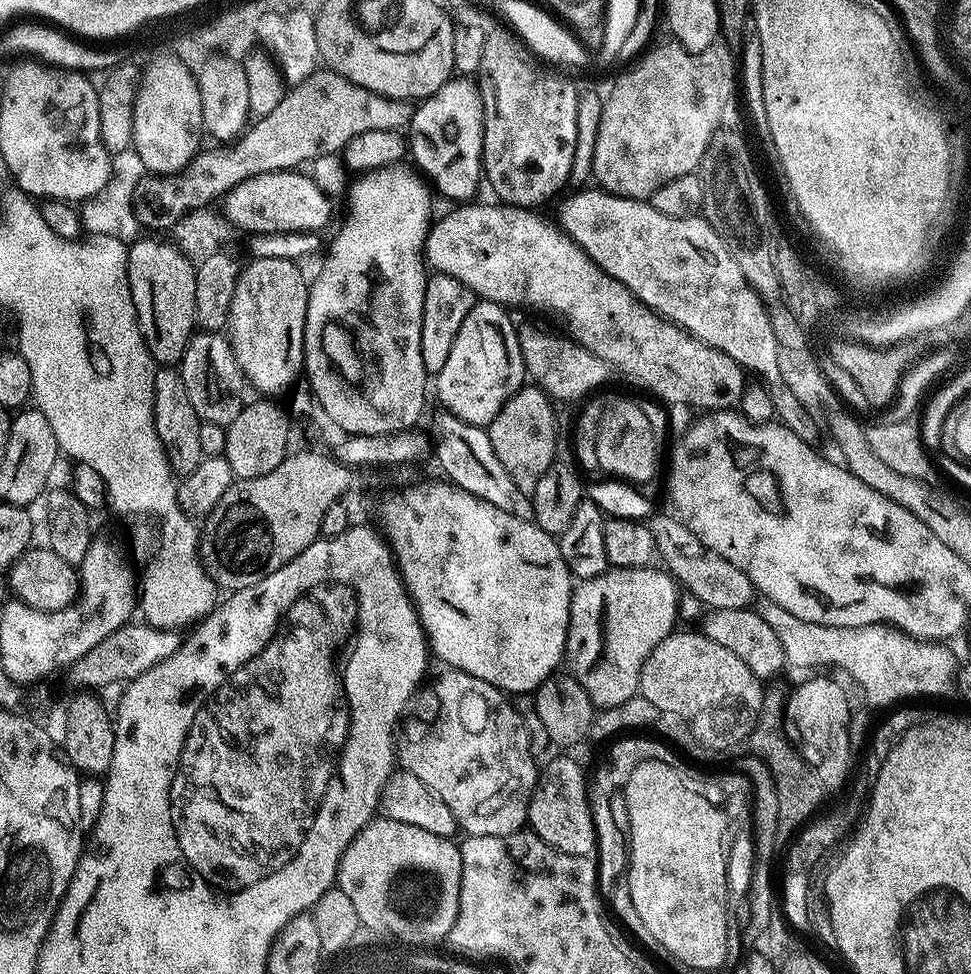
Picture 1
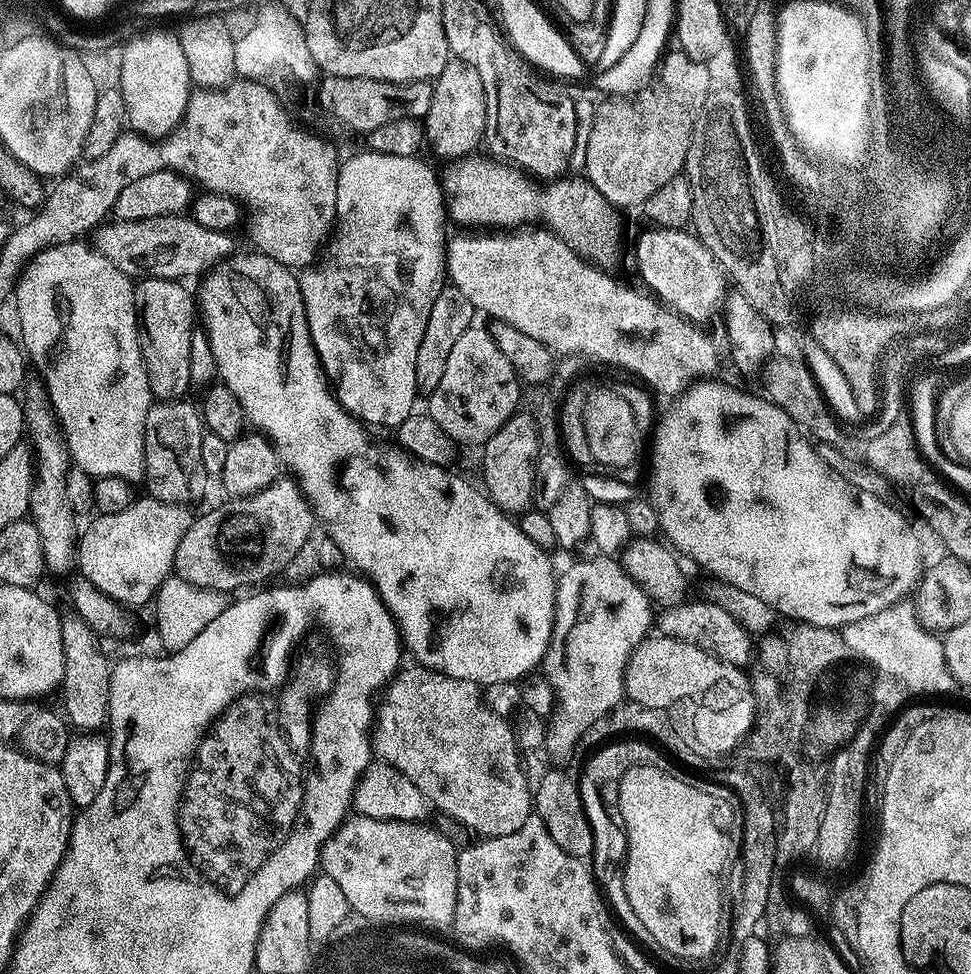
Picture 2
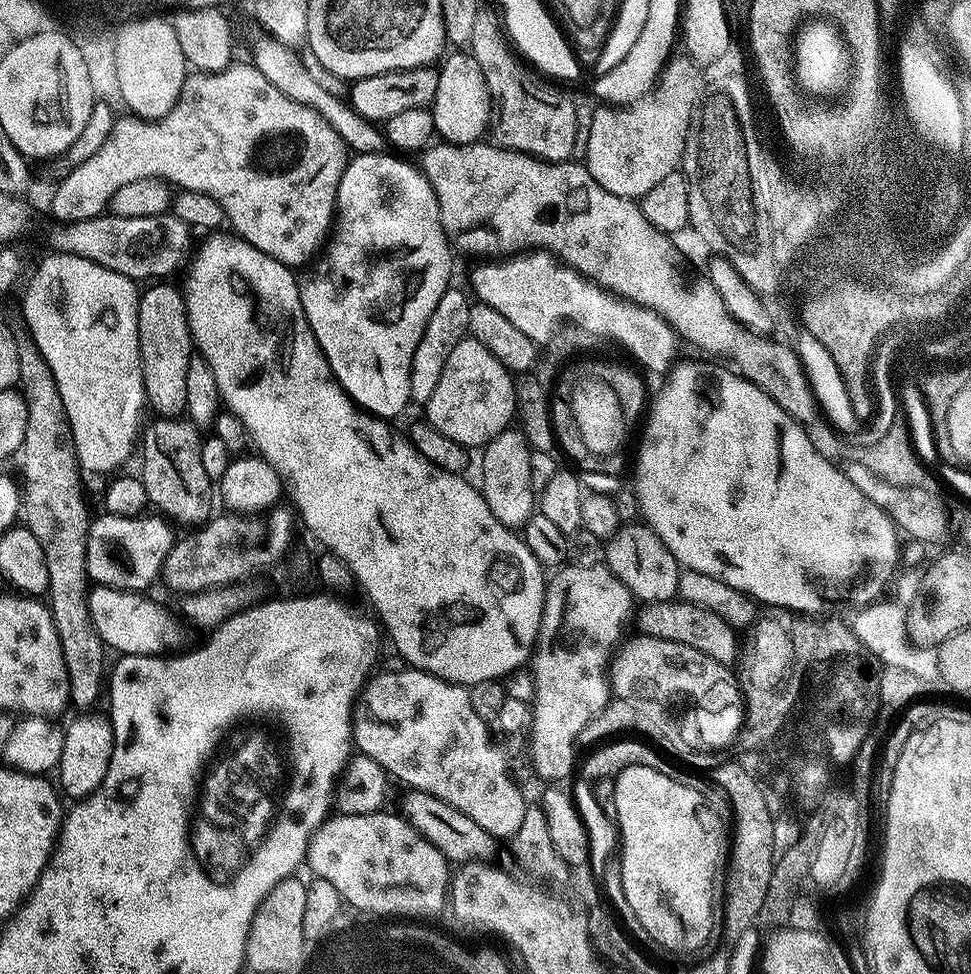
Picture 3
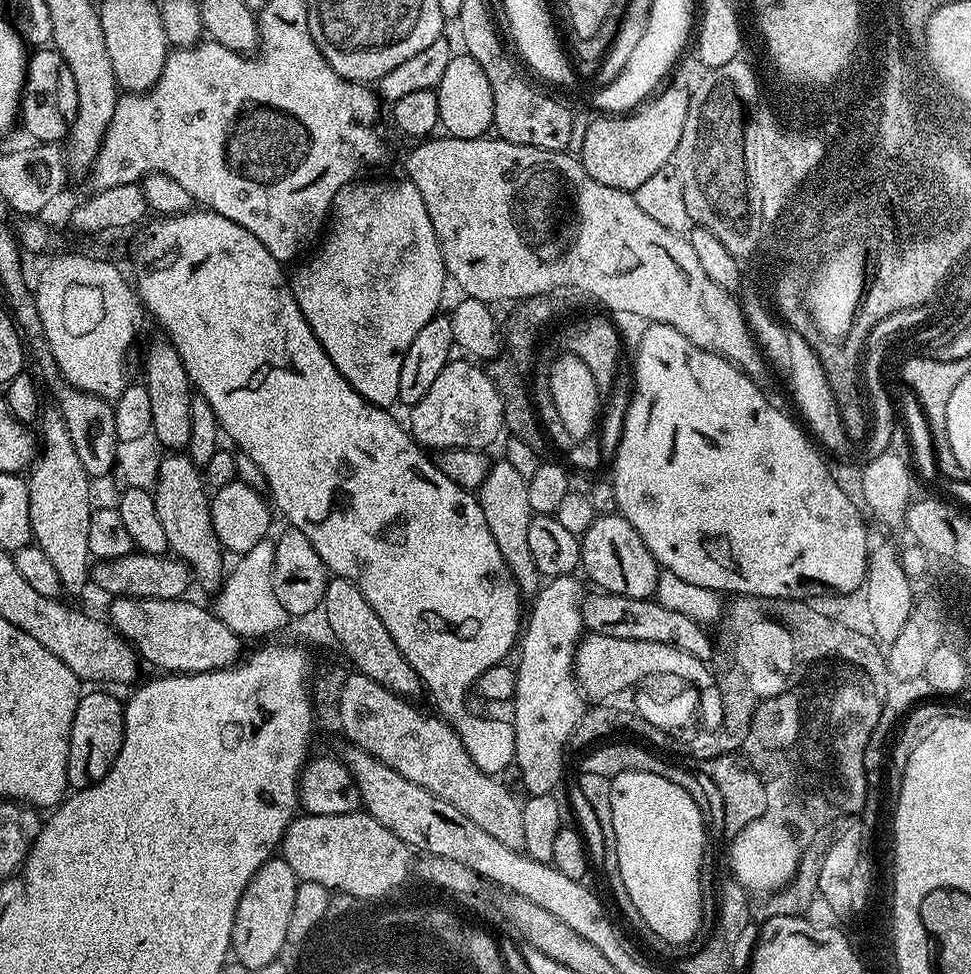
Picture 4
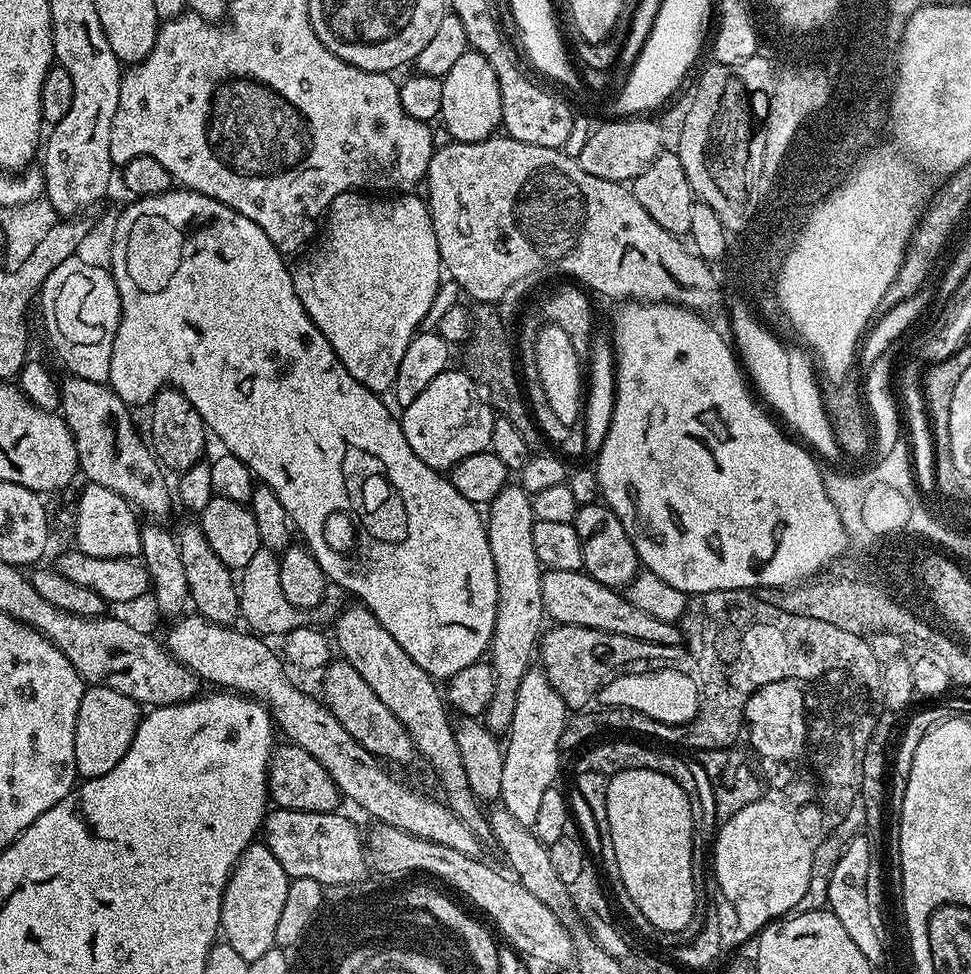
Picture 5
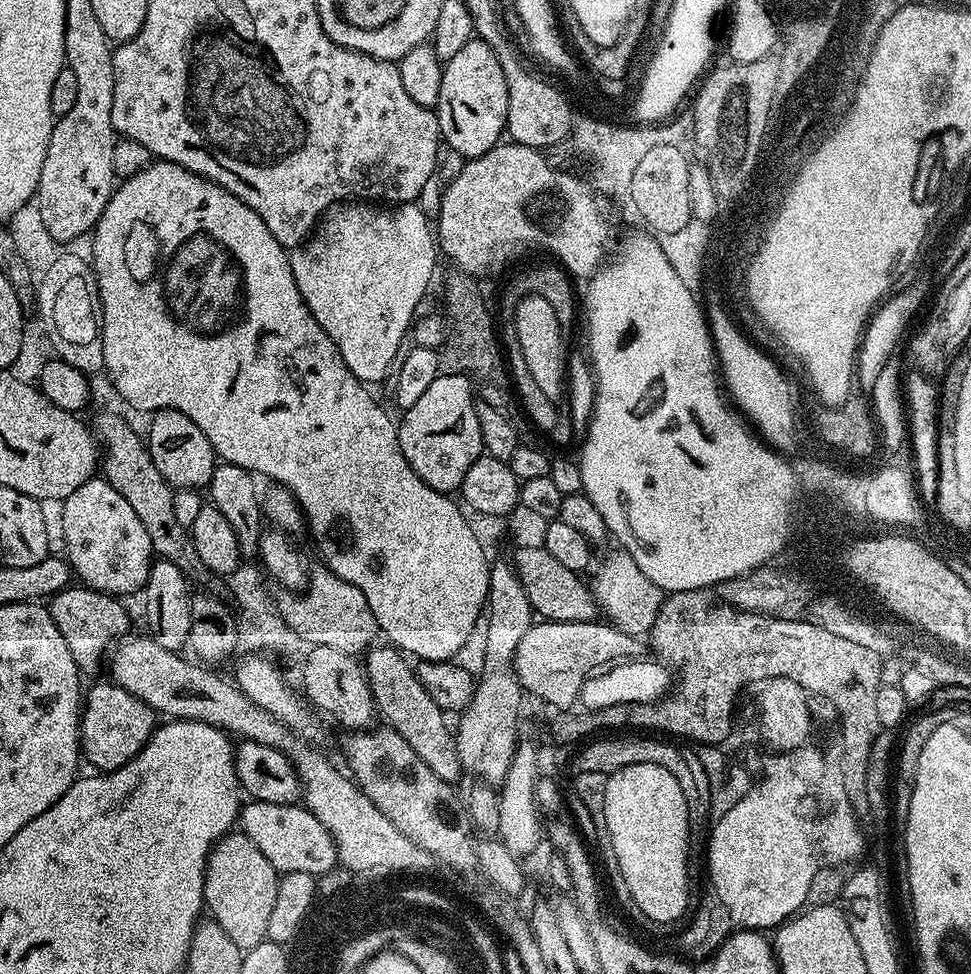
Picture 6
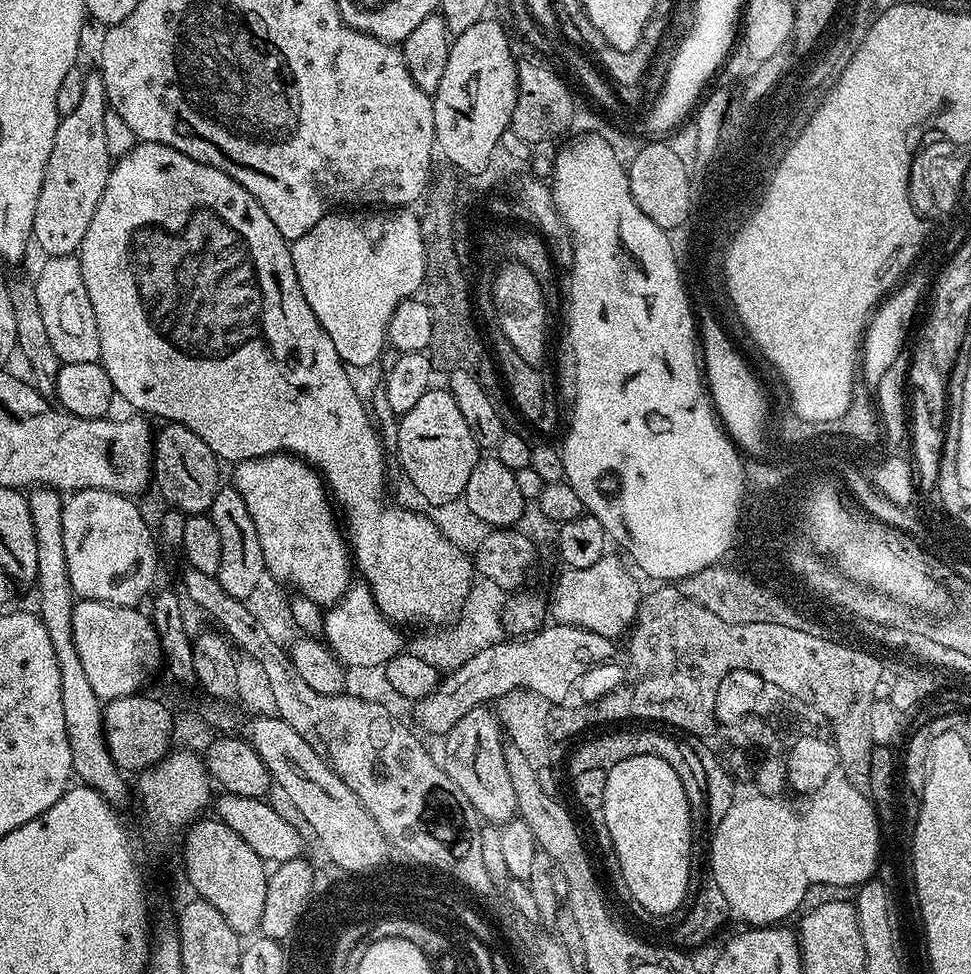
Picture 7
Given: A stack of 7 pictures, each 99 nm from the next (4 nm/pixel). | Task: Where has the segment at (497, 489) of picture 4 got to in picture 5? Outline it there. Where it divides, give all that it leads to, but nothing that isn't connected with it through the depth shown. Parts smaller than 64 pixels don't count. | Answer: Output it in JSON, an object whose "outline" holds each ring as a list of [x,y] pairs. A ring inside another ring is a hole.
{"outline":[[[510,482],[492,499],[486,508],[486,527],[490,542],[490,558],[494,558],[494,574],[498,578],[498,614],[494,622],[494,634],[490,645],[490,663],[496,676],[493,700],[482,715],[482,722],[494,734],[507,733],[514,718],[514,702],[520,689],[522,678],[533,667],[534,653],[546,628],[546,613],[542,602],[542,565],[534,550],[534,526],[536,515],[532,512],[532,497],[520,487]]]}

